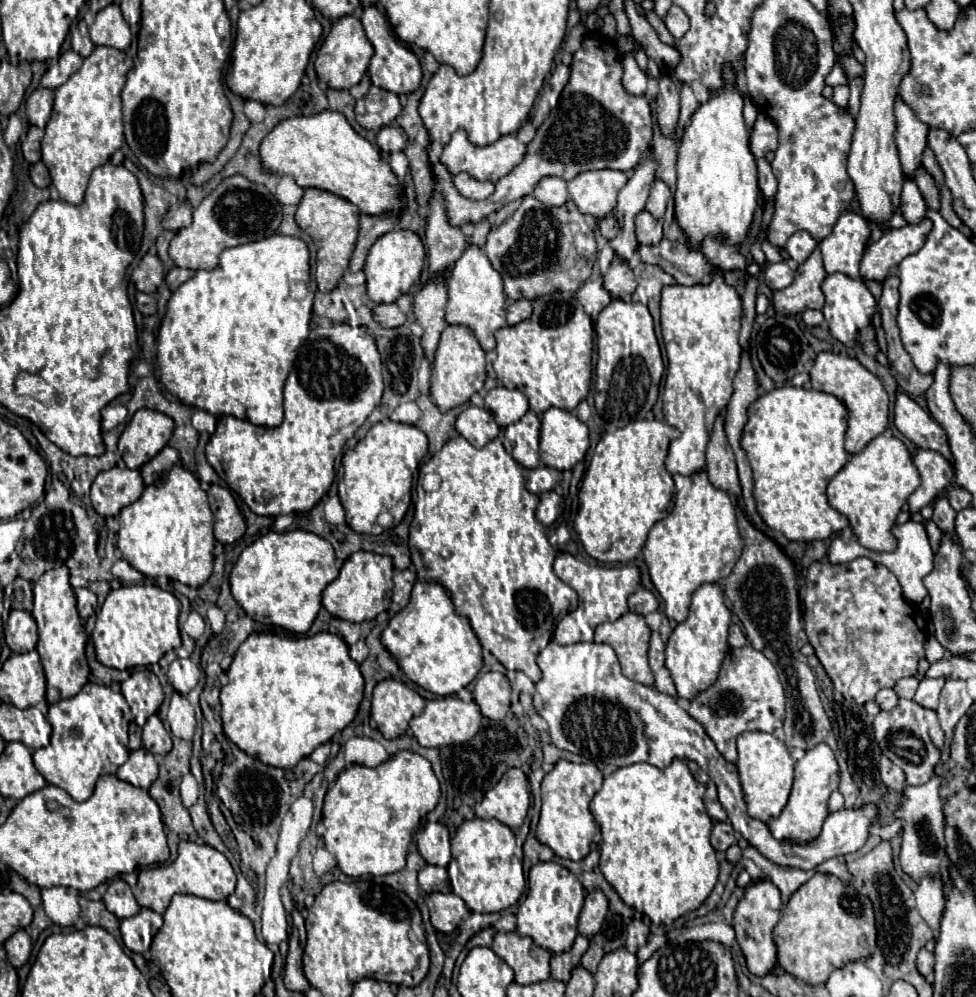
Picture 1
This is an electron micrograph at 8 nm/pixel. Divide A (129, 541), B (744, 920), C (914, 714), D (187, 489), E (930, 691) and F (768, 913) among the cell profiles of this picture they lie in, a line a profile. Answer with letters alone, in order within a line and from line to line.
A D
B F
C
E

